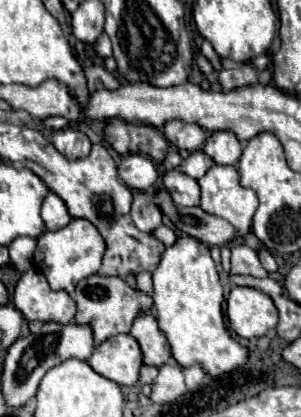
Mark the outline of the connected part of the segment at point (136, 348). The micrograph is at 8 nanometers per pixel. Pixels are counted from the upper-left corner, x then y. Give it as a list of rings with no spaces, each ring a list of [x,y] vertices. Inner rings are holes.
[[[116,335],[98,345],[88,365],[118,385],[134,385],[142,367],[140,345],[132,335]]]

